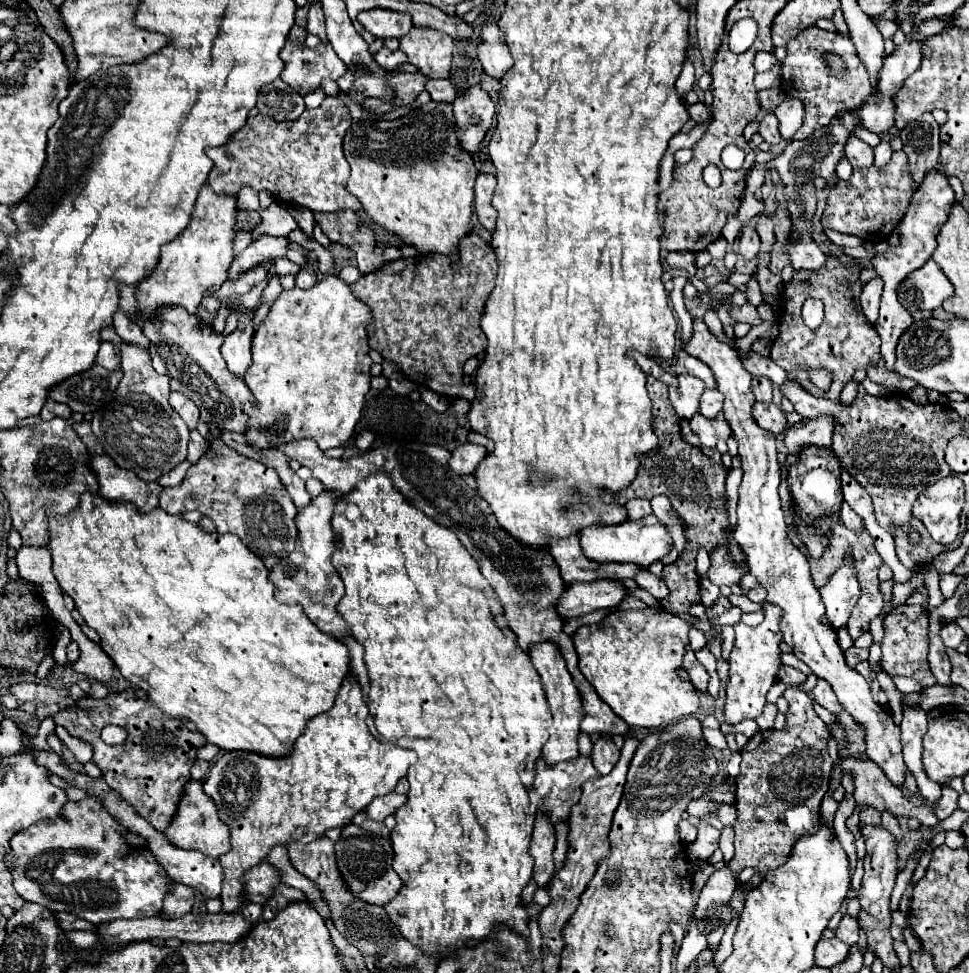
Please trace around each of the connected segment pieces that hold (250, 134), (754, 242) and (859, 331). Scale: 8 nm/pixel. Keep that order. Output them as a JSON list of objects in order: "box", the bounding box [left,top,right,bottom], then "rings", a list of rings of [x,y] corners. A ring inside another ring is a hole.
[{"box":[207,96,361,212],"rings":[[[325,96],[319,108],[305,110],[295,122],[279,124],[269,122],[267,116],[249,118],[245,128],[239,130],[225,148],[209,148],[207,154],[215,162],[207,184],[221,196],[237,196],[243,186],[251,186],[253,190],[269,192],[275,200],[283,204],[297,204],[309,208],[313,212],[339,212],[339,210],[361,210],[361,202],[353,198],[347,190],[349,180],[349,164],[343,156],[343,136],[351,128],[353,118],[349,108],[339,102],[335,96]]]},{"box":[737,226,759,260],"rings":[[[749,226],[743,228],[737,252],[743,258],[749,258],[749,260],[753,260],[757,256],[757,252],[759,252],[759,234],[755,232],[755,228],[749,228]]]},{"box":[771,256,881,400],"rings":[[[827,256],[827,264],[815,272],[795,272],[793,282],[785,286],[787,304],[779,314],[779,336],[771,346],[771,360],[786,372],[801,370],[806,377],[808,369],[824,368],[833,374],[831,388],[820,395],[829,400],[839,400],[845,382],[853,378],[855,368],[877,366],[881,360],[881,340],[875,326],[865,318],[859,306],[859,268],[855,264],[843,266]],[[807,298],[819,298],[825,304],[825,320],[817,330],[809,330],[801,320],[801,306]]]}]

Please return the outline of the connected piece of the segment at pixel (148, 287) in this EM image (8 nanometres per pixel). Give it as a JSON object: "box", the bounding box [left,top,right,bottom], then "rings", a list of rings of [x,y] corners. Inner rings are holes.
{"box":[129,186,235,322],"rings":[[[203,186],[191,214],[191,222],[177,236],[177,240],[161,248],[161,258],[153,274],[137,288],[139,318],[129,316],[137,322],[157,322],[159,310],[165,306],[181,306],[189,314],[197,314],[205,292],[215,292],[227,280],[227,268],[233,262],[233,240],[235,240],[235,198],[219,198]]]}

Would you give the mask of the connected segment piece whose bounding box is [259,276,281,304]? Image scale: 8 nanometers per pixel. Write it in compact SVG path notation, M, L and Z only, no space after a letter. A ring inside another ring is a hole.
M275 276L275 278L271 278L271 282L269 282L269 286L263 290L263 294L261 294L261 304L273 304L275 300L277 300L277 296L281 294L281 286L279 286L279 278Z

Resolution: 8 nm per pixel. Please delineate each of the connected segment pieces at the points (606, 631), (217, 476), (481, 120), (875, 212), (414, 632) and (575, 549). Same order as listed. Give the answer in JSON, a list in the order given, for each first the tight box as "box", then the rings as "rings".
[{"box":[575,608,699,728],"rings":[[[661,608],[613,610],[599,624],[575,630],[579,670],[603,702],[629,726],[659,728],[665,722],[695,714],[699,708],[695,686],[677,674],[689,644],[689,630],[687,620]]]},{"box":[159,436,297,570],"rings":[[[207,436],[209,450],[195,462],[181,486],[163,488],[159,506],[163,510],[197,510],[211,518],[217,526],[217,534],[231,532],[241,538],[241,542],[263,560],[263,564],[273,570],[283,558],[295,550],[297,526],[295,526],[295,504],[287,494],[287,488],[279,480],[277,472],[257,460],[251,460],[237,450],[229,448],[221,440]]]},{"box":[455,84,495,152],"rings":[[[479,84],[469,86],[463,90],[463,94],[455,96],[455,124],[457,124],[457,136],[467,152],[475,152],[479,142],[483,140],[485,132],[493,124],[495,116],[495,104],[489,98],[487,90],[483,90]]]},{"box":[821,152,917,244],"rings":[[[893,152],[893,158],[885,168],[881,170],[873,166],[855,168],[849,180],[837,180],[831,186],[826,208],[821,217],[822,228],[843,232],[843,234],[853,234],[873,244],[881,236],[881,242],[883,242],[889,238],[889,234],[897,228],[897,224],[905,216],[905,210],[909,208],[909,202],[915,190],[917,190],[917,184],[913,182],[907,170],[905,152]]]},{"box":[331,476,551,956],"rings":[[[371,476],[365,478],[361,484],[357,484],[349,494],[343,494],[335,506],[333,518],[331,518],[333,532],[337,534],[337,542],[341,544],[339,554],[343,558],[345,572],[339,572],[343,584],[345,584],[345,596],[337,604],[337,612],[343,616],[347,628],[351,630],[351,636],[363,644],[365,648],[365,666],[369,670],[369,730],[379,742],[387,742],[399,748],[411,748],[417,752],[419,760],[417,766],[411,766],[407,772],[407,780],[411,784],[409,790],[409,802],[395,812],[397,826],[391,832],[391,844],[395,850],[395,862],[393,870],[401,876],[405,886],[399,890],[397,898],[393,898],[385,910],[393,924],[399,926],[401,936],[409,938],[415,946],[425,950],[433,956],[447,956],[459,948],[463,948],[465,938],[487,938],[491,934],[491,928],[495,922],[503,922],[515,932],[529,936],[527,932],[527,910],[523,904],[519,904],[521,890],[529,884],[533,874],[533,858],[527,854],[529,840],[537,816],[539,798],[535,792],[529,792],[533,788],[533,776],[535,776],[535,762],[541,756],[541,746],[547,742],[549,726],[551,726],[551,710],[547,704],[547,696],[541,684],[541,676],[537,674],[535,666],[531,664],[529,656],[519,648],[517,636],[507,630],[499,628],[495,624],[495,614],[501,614],[501,602],[489,590],[485,584],[485,578],[481,578],[479,566],[473,562],[473,556],[465,546],[461,546],[461,540],[453,530],[433,522],[429,516],[421,514],[415,506],[407,502],[407,498],[397,488],[381,488],[381,484],[371,484]]]},{"box":[553,538,647,584],"rings":[[[565,538],[565,542],[557,542],[557,546],[553,546],[553,556],[561,568],[561,578],[567,584],[593,582],[593,580],[601,580],[601,578],[607,578],[607,580],[631,578],[631,580],[635,580],[639,570],[647,570],[637,564],[589,560],[583,554],[583,548],[577,538]]]}]

